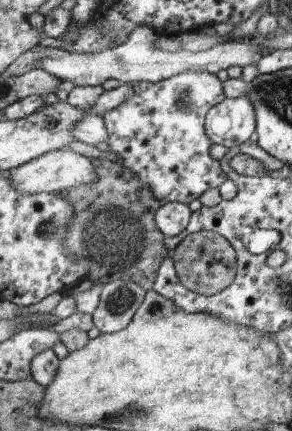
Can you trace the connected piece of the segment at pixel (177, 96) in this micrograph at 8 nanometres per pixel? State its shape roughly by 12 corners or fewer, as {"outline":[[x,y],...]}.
{"outline":[[215,73],[135,86],[110,151],[162,205],[229,180],[209,153]]}

